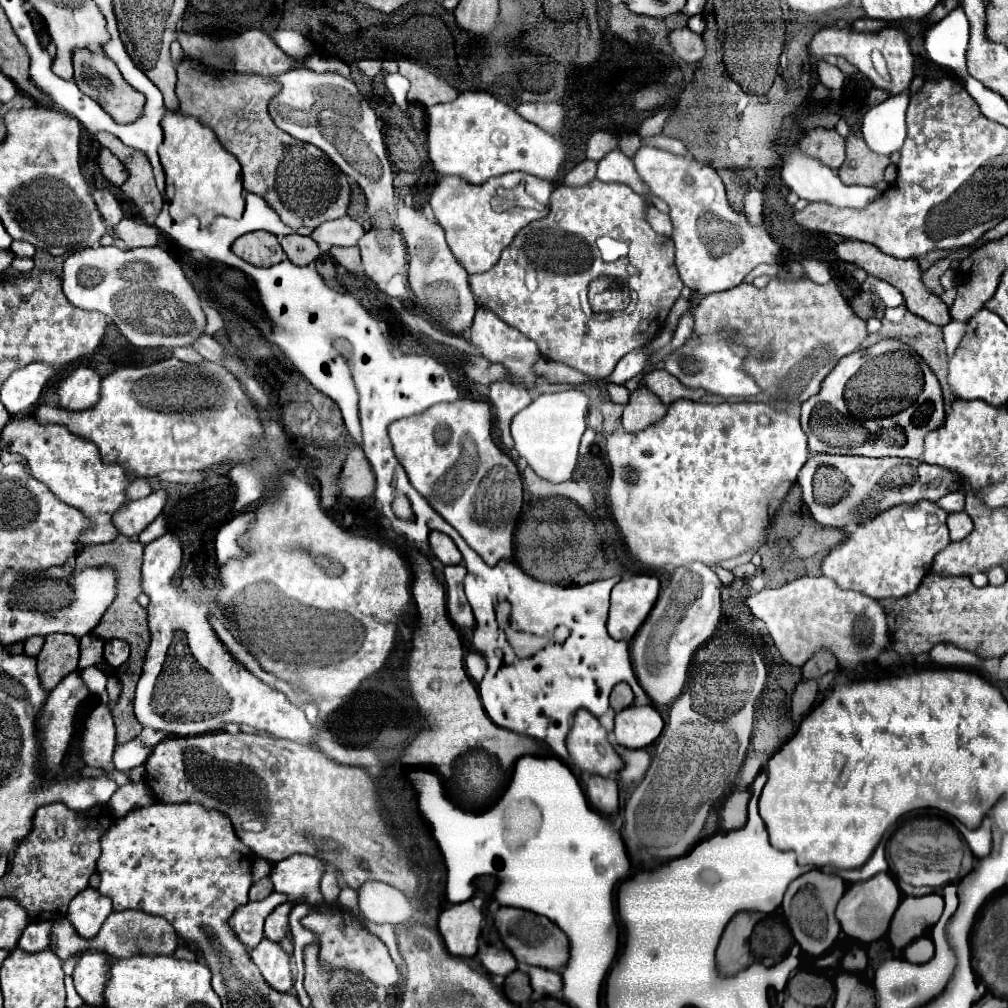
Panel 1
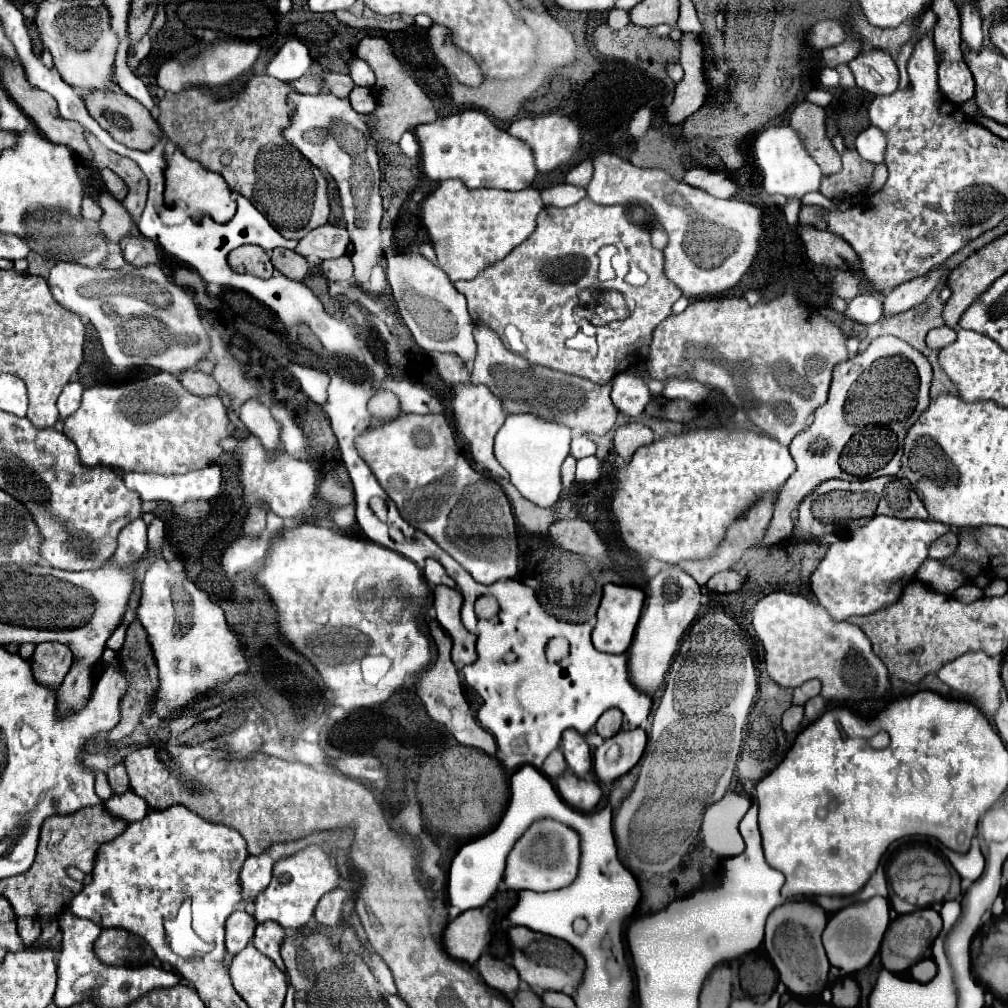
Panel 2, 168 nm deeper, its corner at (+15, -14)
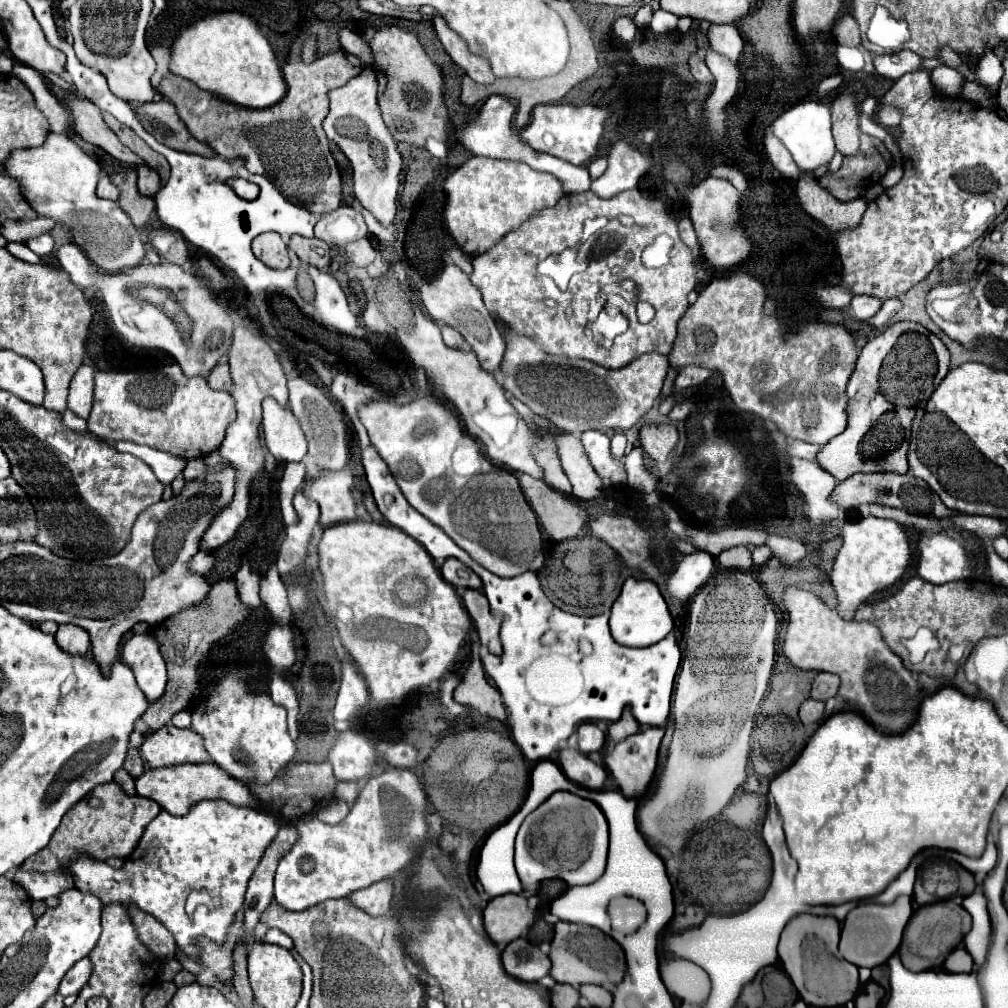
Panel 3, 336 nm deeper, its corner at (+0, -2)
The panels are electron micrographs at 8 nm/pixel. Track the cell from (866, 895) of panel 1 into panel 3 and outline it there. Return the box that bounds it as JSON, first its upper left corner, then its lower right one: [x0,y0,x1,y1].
[840,896,912,968]

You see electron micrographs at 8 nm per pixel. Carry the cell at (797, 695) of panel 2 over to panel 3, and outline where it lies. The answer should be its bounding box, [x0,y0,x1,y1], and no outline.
[812,672,840,700]

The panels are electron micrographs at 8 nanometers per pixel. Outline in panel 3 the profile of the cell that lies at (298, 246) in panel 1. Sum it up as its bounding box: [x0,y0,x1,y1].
[290,236,330,270]

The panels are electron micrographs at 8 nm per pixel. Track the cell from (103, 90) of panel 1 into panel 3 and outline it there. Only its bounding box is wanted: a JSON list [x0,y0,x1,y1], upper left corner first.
[134,98,214,156]

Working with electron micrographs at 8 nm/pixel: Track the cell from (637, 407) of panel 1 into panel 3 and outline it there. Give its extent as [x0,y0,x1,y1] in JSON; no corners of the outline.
[640,424,678,462]

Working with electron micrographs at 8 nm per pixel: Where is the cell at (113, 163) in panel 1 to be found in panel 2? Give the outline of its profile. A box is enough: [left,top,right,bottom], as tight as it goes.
[101,168,127,200]

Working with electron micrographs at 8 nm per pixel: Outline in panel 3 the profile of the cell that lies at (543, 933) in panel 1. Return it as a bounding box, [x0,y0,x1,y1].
[550,922,626,990]

